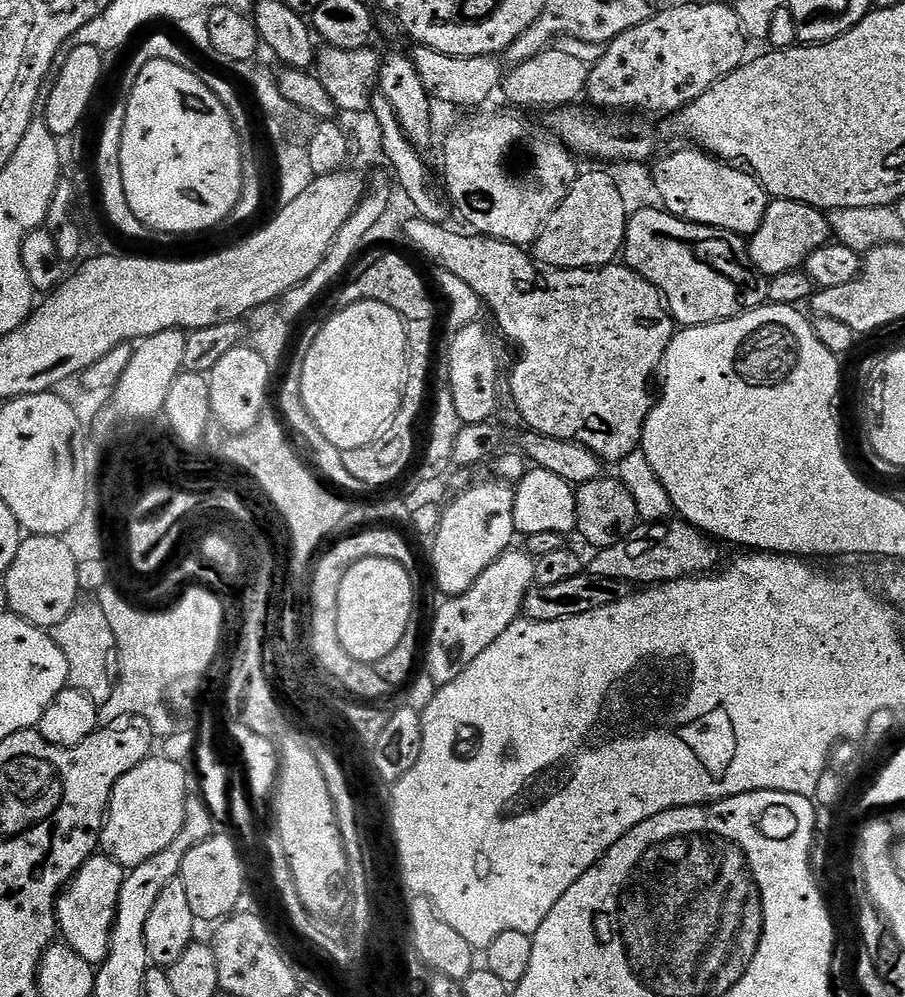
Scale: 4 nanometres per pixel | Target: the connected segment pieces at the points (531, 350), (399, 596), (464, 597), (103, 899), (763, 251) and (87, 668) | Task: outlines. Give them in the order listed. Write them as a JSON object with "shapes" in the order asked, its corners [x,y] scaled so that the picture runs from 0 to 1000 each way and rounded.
{"shapes":[[[[454,219],[446,225],[446,237],[464,253],[470,253],[486,271],[502,275],[524,291],[524,295],[534,308],[544,312],[548,325],[575,348],[575,362],[566,369],[566,401],[570,404],[570,413],[579,420],[579,429],[592,433],[596,437],[607,437],[618,441],[630,441],[634,445],[641,445],[649,453],[663,458],[669,463],[684,463],[707,449],[707,436],[712,433],[712,424],[720,411],[723,404],[723,389],[720,393],[720,376],[726,376],[734,360],[734,353],[738,350],[745,336],[745,322],[743,314],[738,312],[734,298],[729,292],[714,279],[709,279],[699,269],[685,263],[677,263],[667,269],[603,269],[598,267],[587,256],[583,257],[578,248],[565,245],[558,241],[548,241],[544,237],[517,235],[512,237],[508,233],[495,229],[494,224],[481,225],[474,221]]],[[[404,560],[400,564],[391,564],[387,572],[382,572],[382,580],[378,580],[378,588],[373,588],[373,640],[382,650],[382,656],[401,666],[417,666],[435,648],[440,648],[444,636],[449,636],[449,628],[456,625],[455,619],[455,578],[452,571],[440,564],[431,564],[427,560]]],[[[570,553],[557,554],[535,573],[533,580],[519,588],[519,592],[508,598],[494,599],[490,603],[492,606],[483,612],[477,635],[471,638],[473,674],[482,684],[510,676],[510,672],[519,668],[519,664],[541,648],[541,644],[550,644],[550,640],[555,640],[555,636],[559,636],[562,628],[576,617],[579,599],[589,593],[592,586],[592,563],[582,553]]],[[[104,857],[62,900],[62,929],[70,946],[80,951],[86,961],[95,961],[95,965],[103,969],[108,969],[119,959],[130,913],[130,897],[138,878],[139,872],[134,867],[117,858]]],[[[854,200],[842,219],[842,227],[838,227],[838,231],[825,242],[825,247],[831,266],[840,272],[841,277],[852,279],[860,275],[887,270],[891,259],[895,259],[895,255],[899,255],[899,251],[913,247],[919,240],[919,228],[914,216],[907,210],[876,201]]],[[[93,600],[85,605],[82,612],[77,612],[77,616],[73,616],[73,620],[69,620],[69,624],[64,624],[64,628],[55,631],[57,643],[64,648],[64,652],[69,652],[69,656],[73,656],[73,668],[75,669],[75,685],[78,689],[85,690],[91,696],[95,696],[99,701],[114,704],[122,700],[126,689],[126,678],[119,675],[119,665],[125,665],[126,651],[128,649],[128,641],[122,632],[122,626],[117,624],[117,616],[113,616],[113,608],[109,601]]]]}

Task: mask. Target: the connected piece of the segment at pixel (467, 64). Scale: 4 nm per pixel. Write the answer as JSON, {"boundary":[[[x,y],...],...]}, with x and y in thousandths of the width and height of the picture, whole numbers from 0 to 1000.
{"boundary":[[[460,46],[456,49],[453,55],[466,78],[466,86],[471,86],[473,95],[483,105],[501,104],[504,108],[529,109],[535,106],[529,104],[537,103],[547,94],[548,87],[557,80],[557,68],[552,65],[551,55],[498,56],[467,46]]]}

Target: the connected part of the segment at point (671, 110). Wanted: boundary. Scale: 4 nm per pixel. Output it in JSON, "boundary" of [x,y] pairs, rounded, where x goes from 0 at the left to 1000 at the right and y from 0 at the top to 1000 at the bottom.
{"boundary":[[[751,4],[748,8],[741,8],[741,6],[735,7],[723,18],[709,22],[709,26],[701,26],[696,30],[692,30],[692,34],[681,36],[672,41],[670,47],[664,51],[669,52],[660,58],[659,65],[655,63],[650,69],[648,100],[651,100],[651,102],[649,101],[649,103],[659,110],[702,110],[704,113],[715,114],[717,117],[738,115],[738,117],[741,117],[762,102],[776,98],[776,94],[780,94],[780,90],[785,90],[785,86],[789,86],[789,82],[802,78],[810,70],[819,67],[824,60],[824,55],[822,56],[822,44],[824,45],[824,37],[820,26],[815,22],[815,14],[812,7],[804,5],[803,8],[800,4]]]}

